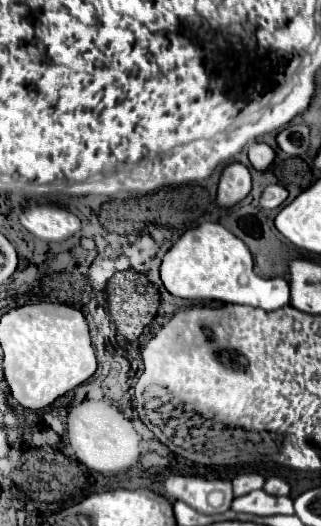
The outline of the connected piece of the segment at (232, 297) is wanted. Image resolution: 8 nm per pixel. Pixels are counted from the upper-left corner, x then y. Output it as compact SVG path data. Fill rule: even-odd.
M203 223L185 231L165 253L159 267L165 289L181 299L215 299L237 305L257 305L273 311L289 301L287 281L281 277L263 279L253 273L253 257L247 245L221 223Z

